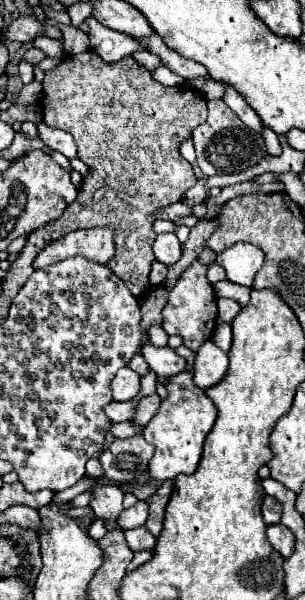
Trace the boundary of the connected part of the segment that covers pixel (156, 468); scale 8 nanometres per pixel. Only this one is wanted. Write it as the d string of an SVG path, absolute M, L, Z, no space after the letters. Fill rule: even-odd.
M182 371L174 375L172 381L166 385L166 391L168 397L162 401L158 413L144 429L144 439L154 445L154 457L148 465L150 475L158 481L174 479L180 473L190 475L198 469L204 439L216 421L216 407L202 389L196 389L192 381L192 371Z

